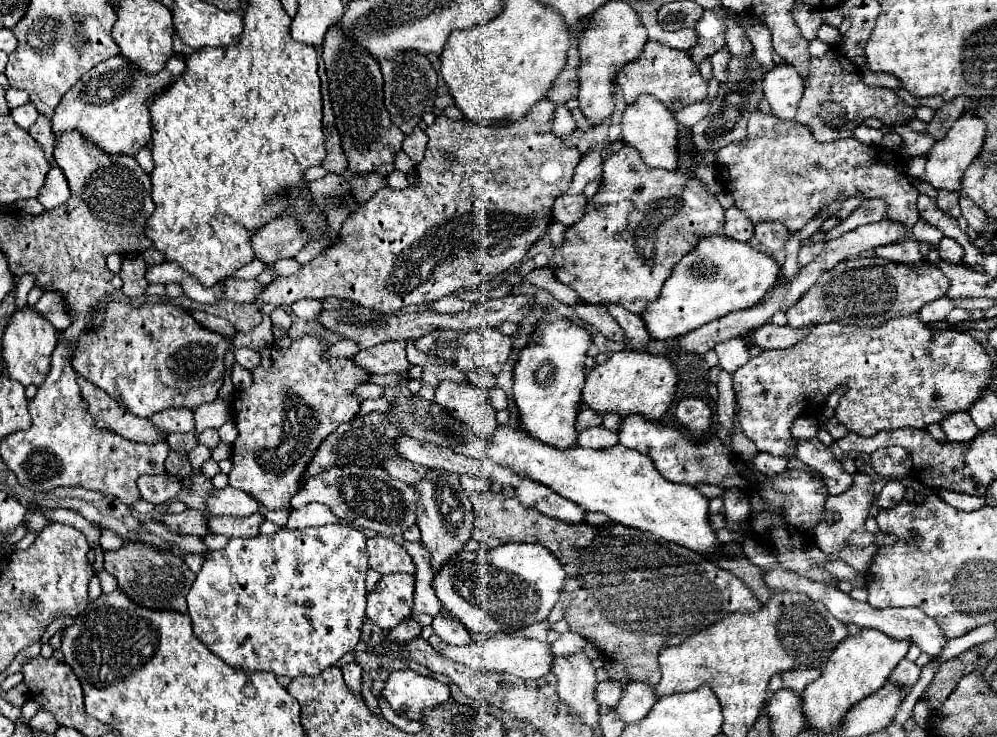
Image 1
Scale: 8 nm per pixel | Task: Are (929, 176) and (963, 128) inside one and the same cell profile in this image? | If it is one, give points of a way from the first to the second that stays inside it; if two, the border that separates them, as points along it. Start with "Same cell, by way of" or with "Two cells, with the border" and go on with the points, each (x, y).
Same cell, by way of (945, 170)

